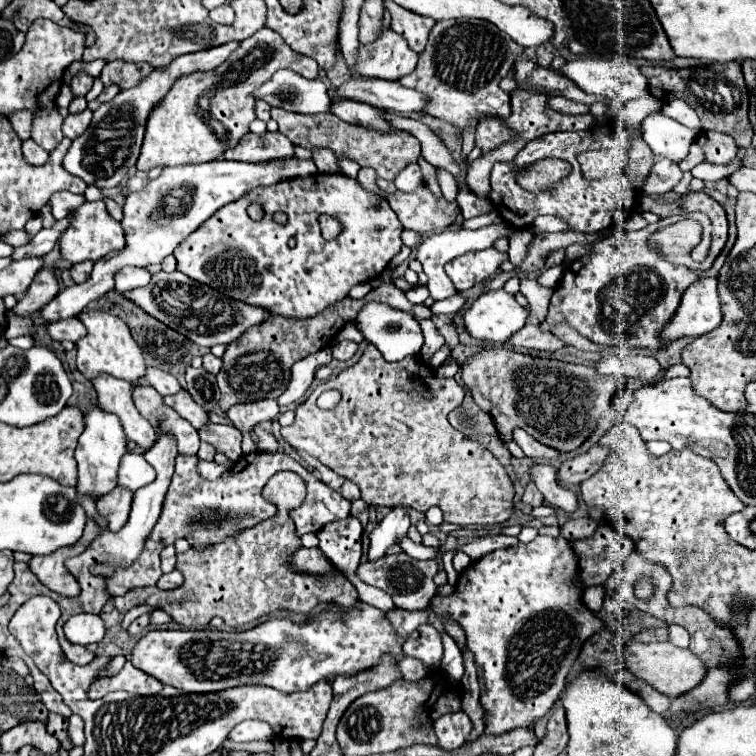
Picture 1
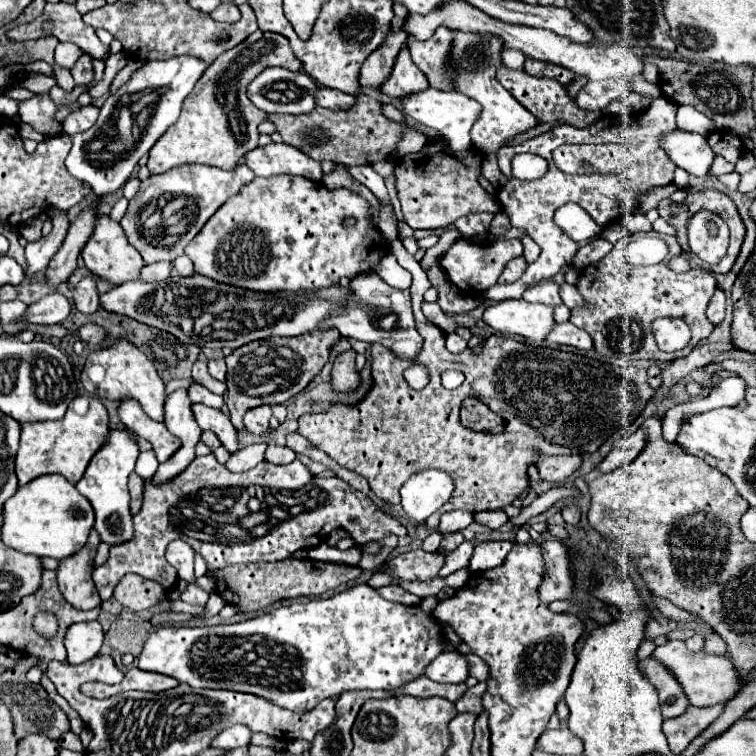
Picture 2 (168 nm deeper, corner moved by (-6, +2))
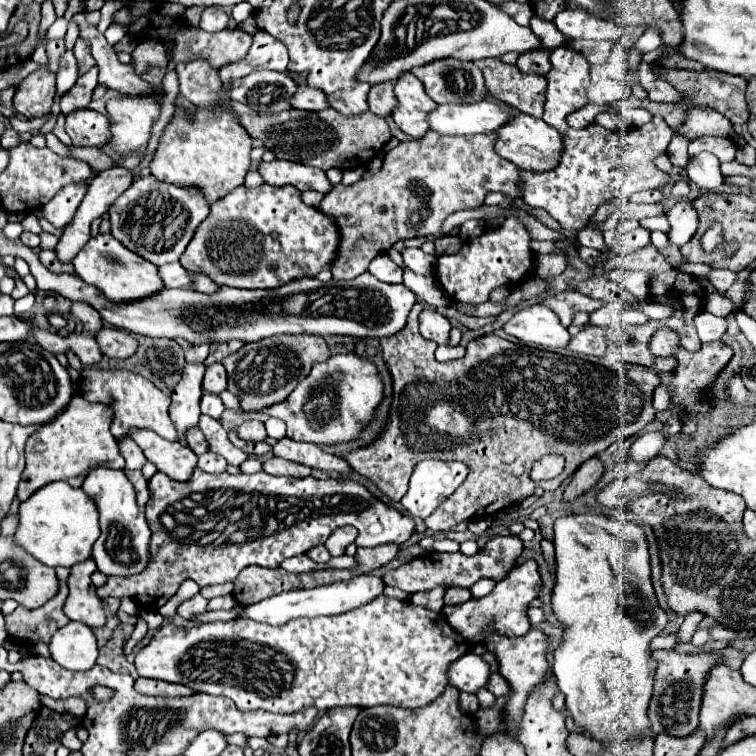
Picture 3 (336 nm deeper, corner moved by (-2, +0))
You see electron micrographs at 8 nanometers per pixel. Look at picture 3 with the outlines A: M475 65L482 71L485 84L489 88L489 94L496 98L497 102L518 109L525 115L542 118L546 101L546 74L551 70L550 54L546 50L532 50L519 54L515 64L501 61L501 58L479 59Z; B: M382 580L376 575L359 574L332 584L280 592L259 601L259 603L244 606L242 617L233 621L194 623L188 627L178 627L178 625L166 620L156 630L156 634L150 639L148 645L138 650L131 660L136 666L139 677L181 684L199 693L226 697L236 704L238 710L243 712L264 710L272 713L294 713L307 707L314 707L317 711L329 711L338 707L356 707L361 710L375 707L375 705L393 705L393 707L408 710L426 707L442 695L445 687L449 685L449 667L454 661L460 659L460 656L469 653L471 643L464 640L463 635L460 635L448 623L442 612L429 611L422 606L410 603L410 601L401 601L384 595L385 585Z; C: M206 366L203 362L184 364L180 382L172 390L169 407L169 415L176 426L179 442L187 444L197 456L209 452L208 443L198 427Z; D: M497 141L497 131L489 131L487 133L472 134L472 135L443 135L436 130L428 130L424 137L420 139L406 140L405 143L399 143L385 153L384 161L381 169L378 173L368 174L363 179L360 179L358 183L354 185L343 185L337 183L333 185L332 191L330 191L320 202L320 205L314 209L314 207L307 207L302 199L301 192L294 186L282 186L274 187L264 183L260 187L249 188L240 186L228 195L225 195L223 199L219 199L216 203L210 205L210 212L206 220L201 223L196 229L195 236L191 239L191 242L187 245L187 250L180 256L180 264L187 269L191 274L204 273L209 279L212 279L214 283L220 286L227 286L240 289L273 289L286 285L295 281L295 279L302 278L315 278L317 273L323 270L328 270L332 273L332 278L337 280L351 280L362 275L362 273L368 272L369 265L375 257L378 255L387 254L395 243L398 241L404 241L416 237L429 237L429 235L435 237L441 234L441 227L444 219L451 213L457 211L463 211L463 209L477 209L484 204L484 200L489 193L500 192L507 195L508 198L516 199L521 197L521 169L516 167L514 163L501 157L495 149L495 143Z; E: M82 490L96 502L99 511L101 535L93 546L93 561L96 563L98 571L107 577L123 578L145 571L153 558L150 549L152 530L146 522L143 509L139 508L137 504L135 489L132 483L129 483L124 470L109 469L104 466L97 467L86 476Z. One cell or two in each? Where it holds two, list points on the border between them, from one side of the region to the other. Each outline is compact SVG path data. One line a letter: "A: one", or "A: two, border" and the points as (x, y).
A: two, border (514, 64), (523, 72), (538, 73), (545, 76)
B: two, border (382, 594), (362, 606), (343, 613), (300, 616), (279, 626), (242, 617)
C: two, border (197, 426), (192, 426), (184, 434), (187, 443)
D: two, border (317, 208), (328, 214), (336, 222), (340, 237), (338, 248), (329, 268)
E: one

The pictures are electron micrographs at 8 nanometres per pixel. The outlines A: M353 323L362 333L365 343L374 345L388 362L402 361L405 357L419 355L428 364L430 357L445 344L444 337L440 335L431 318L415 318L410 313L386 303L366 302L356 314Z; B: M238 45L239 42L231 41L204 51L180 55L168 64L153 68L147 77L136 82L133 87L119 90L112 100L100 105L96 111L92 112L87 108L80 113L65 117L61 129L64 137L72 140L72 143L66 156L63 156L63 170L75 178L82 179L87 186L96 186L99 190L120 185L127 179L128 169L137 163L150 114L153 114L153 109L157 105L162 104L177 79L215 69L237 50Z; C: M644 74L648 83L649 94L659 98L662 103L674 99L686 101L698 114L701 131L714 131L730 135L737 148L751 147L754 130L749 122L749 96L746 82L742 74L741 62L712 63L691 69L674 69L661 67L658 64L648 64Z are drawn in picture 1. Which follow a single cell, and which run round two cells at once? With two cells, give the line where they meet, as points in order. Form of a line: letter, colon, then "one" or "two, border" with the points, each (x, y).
A: two, border (417, 318), (417, 323), (423, 335), (419, 354)
B: two, border (93, 112), (91, 121), (84, 132), (72, 140)
C: one

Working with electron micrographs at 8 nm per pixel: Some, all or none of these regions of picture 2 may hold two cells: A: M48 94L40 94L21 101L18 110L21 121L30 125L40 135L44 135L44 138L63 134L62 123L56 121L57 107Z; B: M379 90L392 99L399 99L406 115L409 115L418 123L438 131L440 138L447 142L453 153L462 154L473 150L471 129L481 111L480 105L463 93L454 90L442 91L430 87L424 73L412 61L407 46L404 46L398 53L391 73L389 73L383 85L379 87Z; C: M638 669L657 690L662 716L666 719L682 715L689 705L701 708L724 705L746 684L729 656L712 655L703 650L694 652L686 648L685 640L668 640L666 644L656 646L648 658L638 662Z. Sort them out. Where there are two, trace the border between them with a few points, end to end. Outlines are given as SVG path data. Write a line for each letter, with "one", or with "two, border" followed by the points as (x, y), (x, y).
A: one
B: two, border (429, 88), (420, 89), (398, 98)
C: two, border (649, 657), (657, 660), (672, 675), (689, 704)

